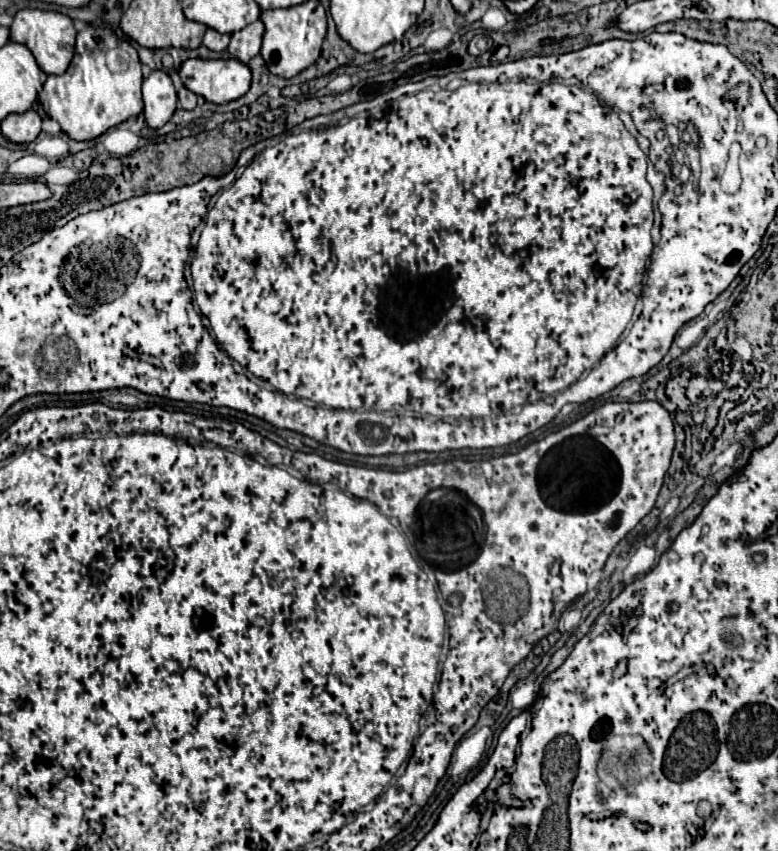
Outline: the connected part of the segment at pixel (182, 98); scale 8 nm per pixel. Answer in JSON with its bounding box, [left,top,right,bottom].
[177,87,198,110]

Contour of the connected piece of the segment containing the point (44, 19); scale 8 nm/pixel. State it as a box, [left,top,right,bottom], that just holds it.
[10,9,76,75]

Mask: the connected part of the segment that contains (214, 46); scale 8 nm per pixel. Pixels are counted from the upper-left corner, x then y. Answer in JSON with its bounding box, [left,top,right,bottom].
[202,29,230,51]

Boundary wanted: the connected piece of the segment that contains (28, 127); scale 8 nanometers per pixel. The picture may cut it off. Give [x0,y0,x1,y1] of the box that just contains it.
[2,111,42,143]

